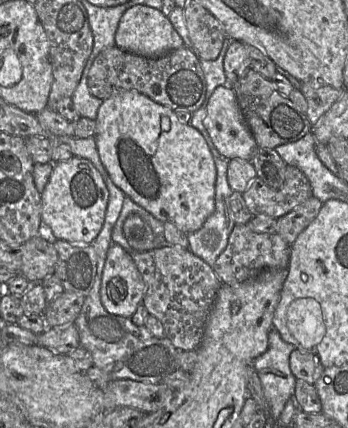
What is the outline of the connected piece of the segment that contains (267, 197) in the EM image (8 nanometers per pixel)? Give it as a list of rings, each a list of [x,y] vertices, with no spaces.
[[[287,165],[285,181],[280,188],[273,189],[261,178],[256,177],[242,194],[253,216],[272,217],[275,219],[289,213],[313,195],[308,178],[301,170],[292,165]]]

